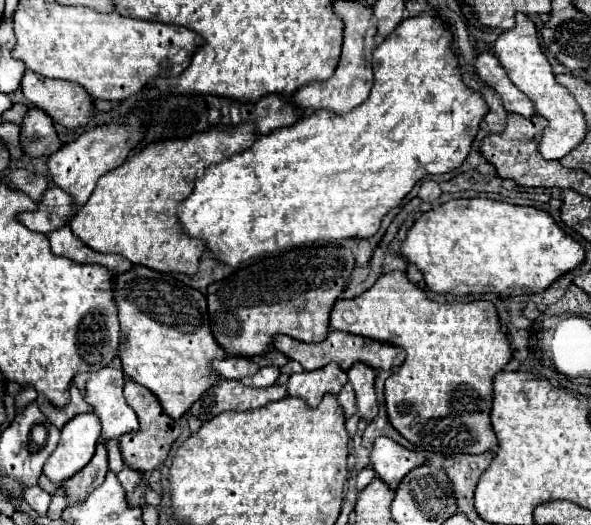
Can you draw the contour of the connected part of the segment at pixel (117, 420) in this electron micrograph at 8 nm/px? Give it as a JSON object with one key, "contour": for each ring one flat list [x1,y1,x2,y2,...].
{"contour":[[104,367,96,373,78,373,74,377,74,385,80,389,82,397,86,399,86,403,90,403,96,411,96,415,102,421,102,439,118,439,126,433,134,433,138,431,138,419,136,413,128,407,128,403,124,401,122,395,122,387,124,387,124,373,120,369,114,367]]}

